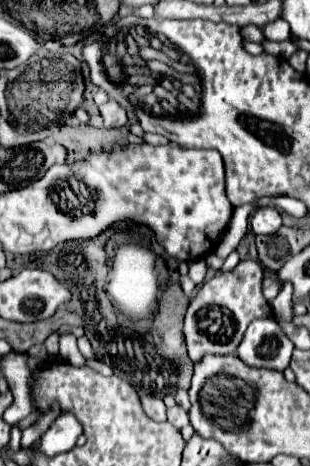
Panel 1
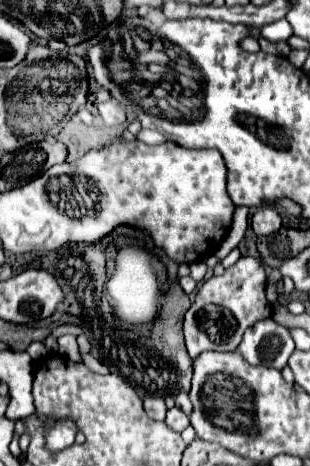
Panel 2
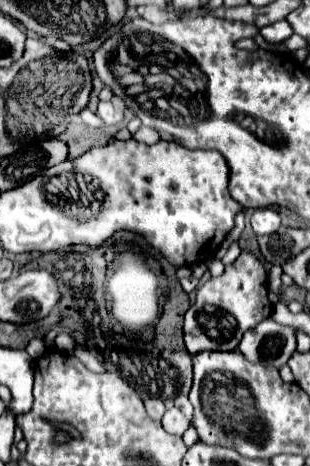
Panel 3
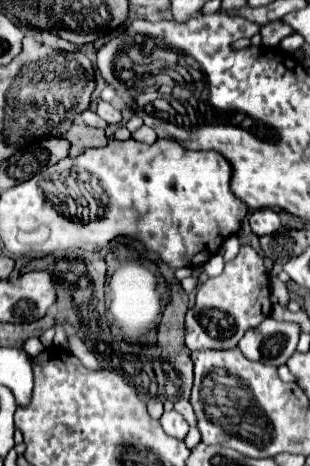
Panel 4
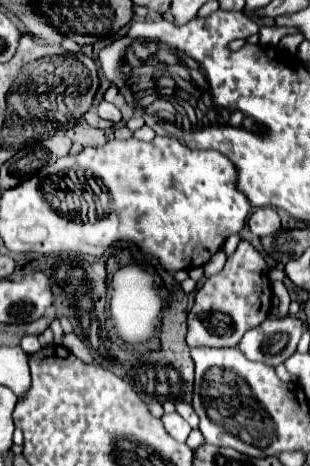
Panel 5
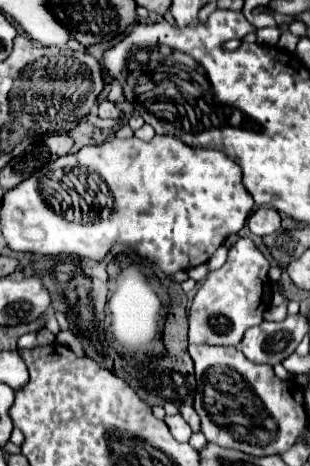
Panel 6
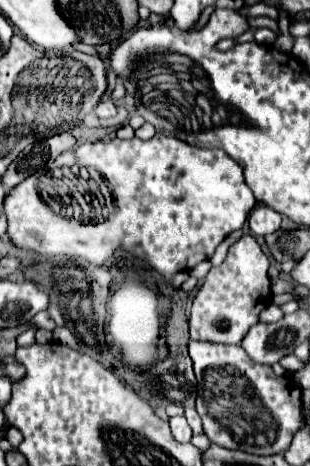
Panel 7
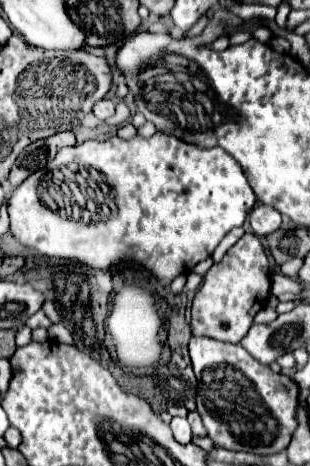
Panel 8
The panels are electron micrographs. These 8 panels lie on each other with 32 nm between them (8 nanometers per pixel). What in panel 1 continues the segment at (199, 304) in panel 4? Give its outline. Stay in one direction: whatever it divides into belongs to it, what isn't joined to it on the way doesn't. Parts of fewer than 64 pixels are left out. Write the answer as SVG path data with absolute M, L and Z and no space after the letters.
M240 260L234 270L222 272L220 276L214 276L202 284L198 294L192 298L184 318L184 336L192 362L200 360L200 356L208 352L236 352L250 322L272 316L272 306L268 306L268 300L262 294L262 280L264 268L258 260Z

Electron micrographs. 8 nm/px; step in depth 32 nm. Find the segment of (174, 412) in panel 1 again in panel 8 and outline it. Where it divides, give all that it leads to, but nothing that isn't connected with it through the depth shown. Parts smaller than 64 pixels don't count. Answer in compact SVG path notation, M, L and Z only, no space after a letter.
M172 418L170 428L172 428L172 432L174 432L174 438L176 438L180 444L188 444L188 442L192 442L190 424L188 424L186 418Z

